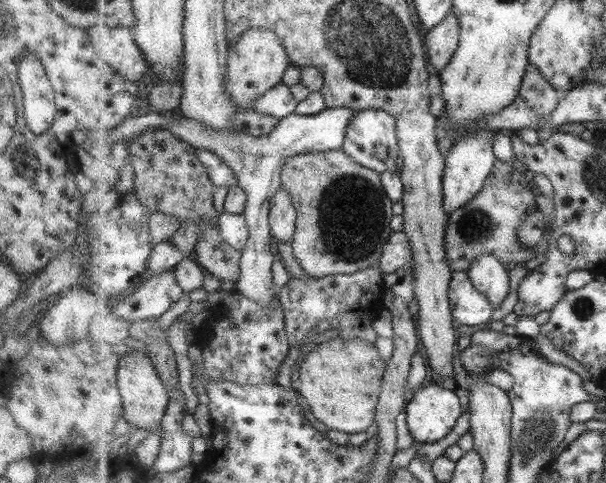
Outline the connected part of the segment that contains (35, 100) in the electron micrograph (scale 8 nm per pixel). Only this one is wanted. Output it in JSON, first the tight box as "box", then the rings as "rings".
{"box":[17,51,56,133],"rings":[[[28,51],[17,60],[17,82],[22,93],[25,126],[31,133],[44,133],[56,114],[54,93],[39,60]]]}

